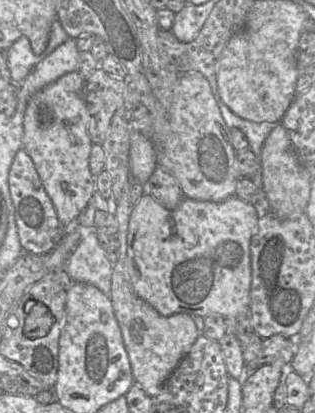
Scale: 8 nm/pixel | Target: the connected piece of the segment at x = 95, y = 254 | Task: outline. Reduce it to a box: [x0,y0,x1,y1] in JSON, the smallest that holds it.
[65,229,113,294]

